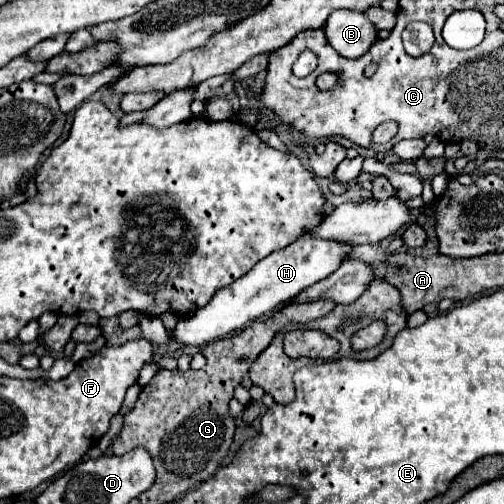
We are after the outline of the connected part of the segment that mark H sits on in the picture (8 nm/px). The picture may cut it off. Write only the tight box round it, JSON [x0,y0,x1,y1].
[140,235,352,345]

